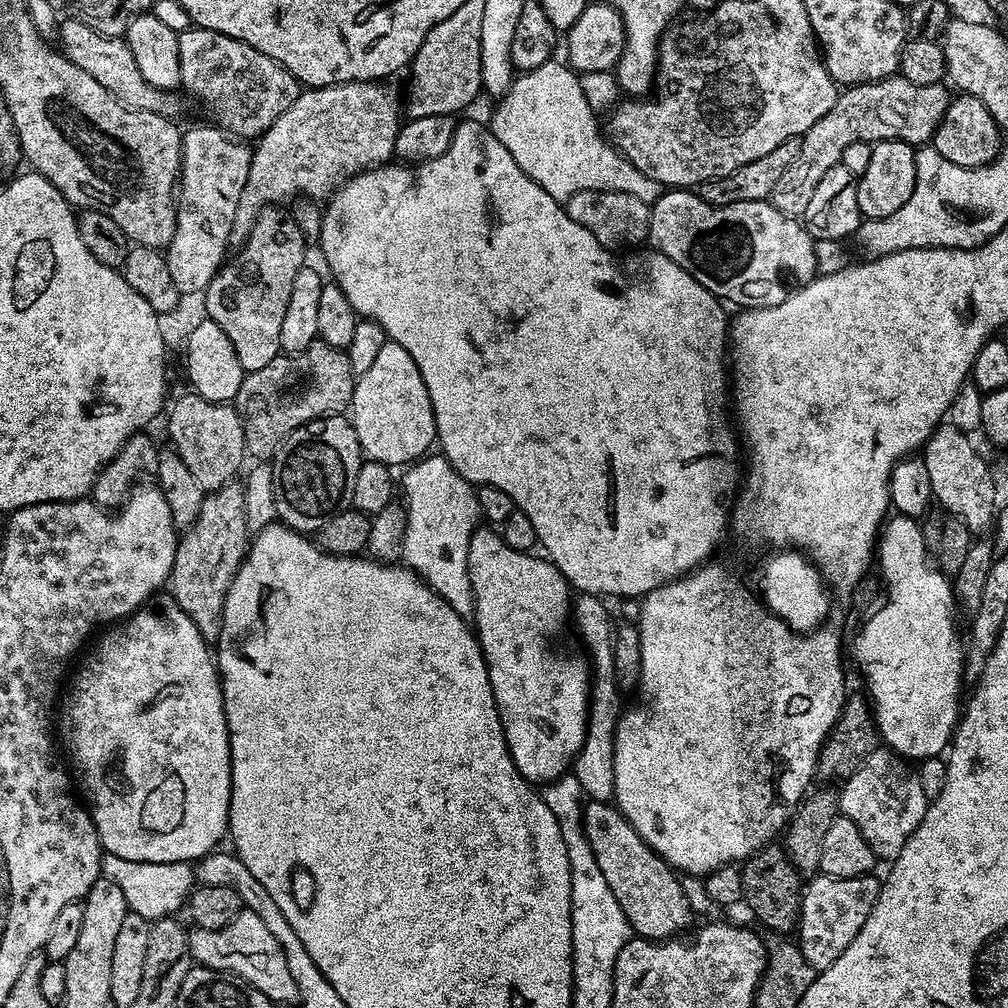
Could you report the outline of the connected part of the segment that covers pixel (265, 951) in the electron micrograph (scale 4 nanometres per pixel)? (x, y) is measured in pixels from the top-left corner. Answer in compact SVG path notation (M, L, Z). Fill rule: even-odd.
M242 910L238 918L234 918L234 922L222 930L193 927L188 932L188 948L199 967L211 968L217 974L231 974L237 980L244 980L277 1005L288 1004L291 1000L293 1003L297 999L296 983L290 974L290 966L286 966L286 954L282 954L282 946L278 946L274 934L266 930L258 914Z

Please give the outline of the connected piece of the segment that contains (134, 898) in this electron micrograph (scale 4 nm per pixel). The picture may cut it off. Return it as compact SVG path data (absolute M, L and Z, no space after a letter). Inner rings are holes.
M105 855L102 860L103 875L115 882L128 903L128 911L137 912L150 922L163 920L185 907L188 893L194 887L194 872L188 864L155 864L130 862L126 858Z

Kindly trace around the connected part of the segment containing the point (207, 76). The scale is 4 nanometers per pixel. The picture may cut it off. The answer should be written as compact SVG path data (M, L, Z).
M195 26L189 27L189 32L181 31L178 42L178 66L180 67L180 83L183 91L188 91L198 103L204 107L204 112L209 116L211 123L233 138L245 142L255 141L300 96L302 85L299 80L290 74L274 58L262 54L262 50L254 50L254 46L246 46L238 38L230 38L226 34L218 34L214 30L206 30Z

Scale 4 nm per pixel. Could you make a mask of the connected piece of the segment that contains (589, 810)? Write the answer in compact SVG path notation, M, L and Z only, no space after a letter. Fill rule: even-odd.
M589 799L583 805L583 820L586 840L594 852L594 859L633 933L646 940L679 937L685 931L683 928L694 919L694 913L680 885L681 877L672 865L649 847L619 808L611 803Z

